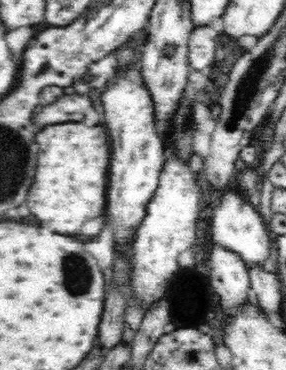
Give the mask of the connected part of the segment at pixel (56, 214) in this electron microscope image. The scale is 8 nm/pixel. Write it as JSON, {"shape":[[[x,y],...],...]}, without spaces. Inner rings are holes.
{"shape":[[[81,122],[53,124],[37,134],[41,154],[37,158],[35,182],[29,188],[27,206],[41,222],[47,222],[57,234],[79,234],[83,224],[105,214],[107,168],[111,148],[101,126],[85,126]]]}

